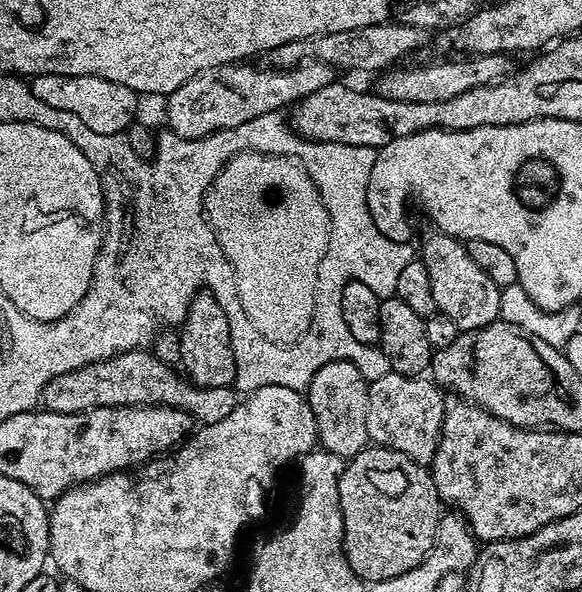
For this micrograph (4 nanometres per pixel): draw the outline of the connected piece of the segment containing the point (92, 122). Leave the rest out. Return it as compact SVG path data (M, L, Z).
M38 75L31 78L30 84L34 95L38 95L42 103L78 115L78 119L82 119L82 123L86 123L90 131L98 131L98 135L123 134L128 125L138 117L136 113L138 94L130 87L122 87L122 83L114 83L110 79L102 79L94 75L77 77Z

